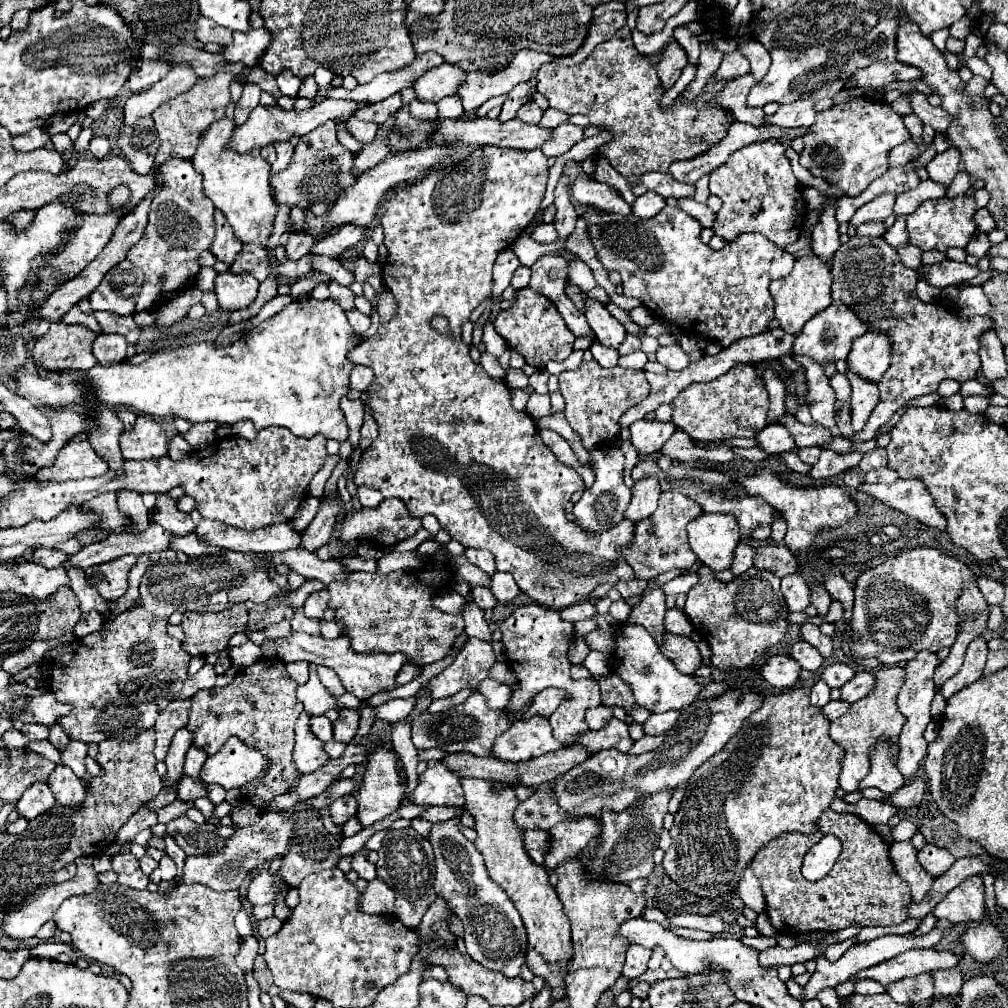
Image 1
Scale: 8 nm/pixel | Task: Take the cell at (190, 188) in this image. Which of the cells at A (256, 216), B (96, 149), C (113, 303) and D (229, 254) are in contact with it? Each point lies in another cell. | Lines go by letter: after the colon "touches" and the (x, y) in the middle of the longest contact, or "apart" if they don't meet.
A: touches (202, 184)
B: apart
C: touches (143, 281)
D: touches (214, 229)

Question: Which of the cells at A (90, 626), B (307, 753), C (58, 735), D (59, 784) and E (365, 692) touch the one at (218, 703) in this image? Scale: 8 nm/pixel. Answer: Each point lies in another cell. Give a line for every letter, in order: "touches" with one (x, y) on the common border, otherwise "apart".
A: apart
B: touches (294, 743)
C: apart
D: apart
E: touches (281, 659)

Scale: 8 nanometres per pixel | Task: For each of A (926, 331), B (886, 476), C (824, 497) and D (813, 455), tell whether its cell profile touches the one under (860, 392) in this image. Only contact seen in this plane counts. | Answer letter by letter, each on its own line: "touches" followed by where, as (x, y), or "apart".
A: touches (872, 410)
B: apart
C: apart
D: apart

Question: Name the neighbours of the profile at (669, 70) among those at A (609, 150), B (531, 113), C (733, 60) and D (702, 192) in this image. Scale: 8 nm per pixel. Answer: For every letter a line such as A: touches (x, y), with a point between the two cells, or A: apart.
A: touches (659, 78)
B: apart
C: apart
D: apart

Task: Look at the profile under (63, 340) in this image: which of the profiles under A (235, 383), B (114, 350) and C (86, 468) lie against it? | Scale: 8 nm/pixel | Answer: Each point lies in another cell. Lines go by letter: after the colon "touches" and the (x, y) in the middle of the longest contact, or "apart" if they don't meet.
A: touches (77, 369)
B: touches (92, 349)
C: apart

